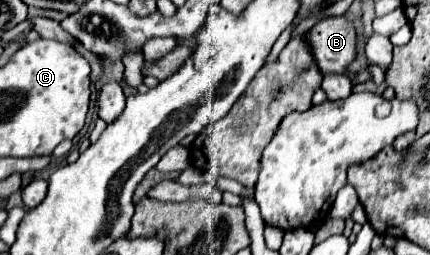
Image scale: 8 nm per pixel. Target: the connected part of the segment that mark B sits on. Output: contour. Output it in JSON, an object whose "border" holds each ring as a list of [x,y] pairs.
{"border":[[[329,16],[315,24],[307,40],[323,74],[343,74],[357,56],[357,30],[345,16]]]}

